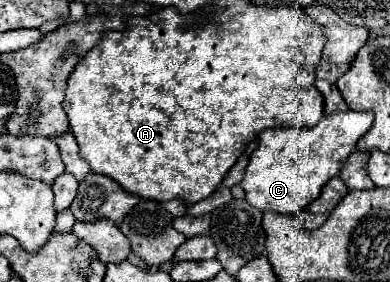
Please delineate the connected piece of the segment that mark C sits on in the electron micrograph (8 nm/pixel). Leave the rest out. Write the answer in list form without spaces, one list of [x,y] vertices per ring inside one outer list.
[[[341,111],[323,117],[311,129],[265,129],[259,135],[259,145],[249,157],[241,187],[245,201],[259,211],[273,211],[279,215],[301,213],[313,203],[323,185],[335,177],[347,157],[355,151],[357,141],[371,129],[373,117],[369,113]]]

